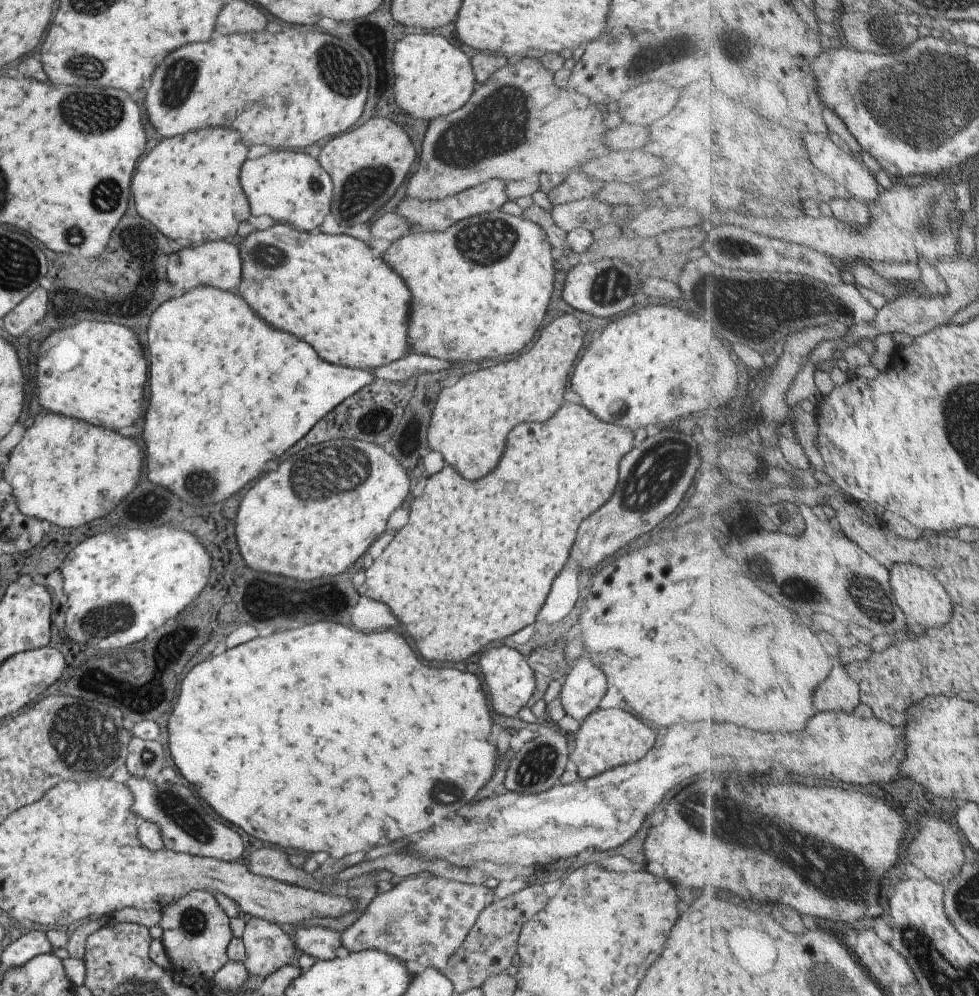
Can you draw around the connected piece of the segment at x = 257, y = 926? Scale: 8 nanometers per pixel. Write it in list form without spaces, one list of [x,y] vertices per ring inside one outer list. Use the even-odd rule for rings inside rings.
[[[246,916],[241,937],[247,971],[262,980],[275,969],[287,965],[296,949],[287,934],[273,923]]]

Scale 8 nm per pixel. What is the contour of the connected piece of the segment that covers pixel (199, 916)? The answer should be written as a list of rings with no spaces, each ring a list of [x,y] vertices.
[[[192,890],[166,904],[160,912],[160,935],[165,956],[173,969],[193,978],[211,978],[227,961],[226,948],[231,940],[228,916],[211,892]]]

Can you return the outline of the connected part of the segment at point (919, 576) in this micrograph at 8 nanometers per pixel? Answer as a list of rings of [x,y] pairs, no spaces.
[[[911,563],[896,564],[890,570],[893,597],[903,609],[910,623],[917,622],[926,629],[943,628],[953,618],[955,603],[944,583],[926,569]]]

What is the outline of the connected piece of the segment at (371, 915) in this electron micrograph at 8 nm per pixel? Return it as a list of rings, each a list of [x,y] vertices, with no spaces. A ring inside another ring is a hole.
[[[412,875],[386,893],[373,896],[354,923],[340,933],[343,953],[373,949],[409,964],[445,970],[446,960],[459,948],[482,908],[493,901],[493,890],[468,881]]]

